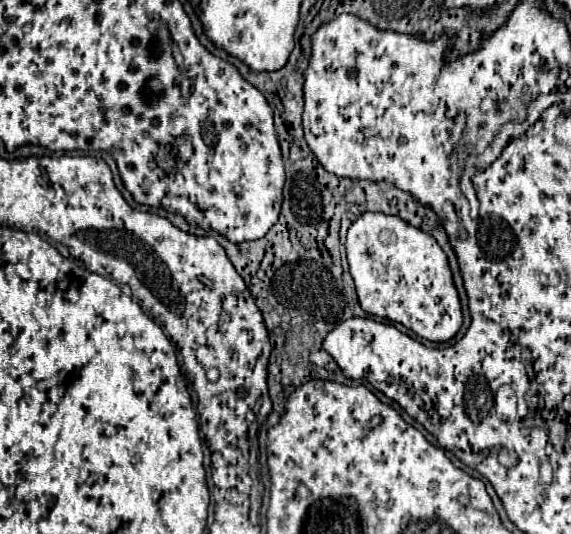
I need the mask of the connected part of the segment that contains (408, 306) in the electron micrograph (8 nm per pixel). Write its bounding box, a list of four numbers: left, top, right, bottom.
[345,212,463,342]

